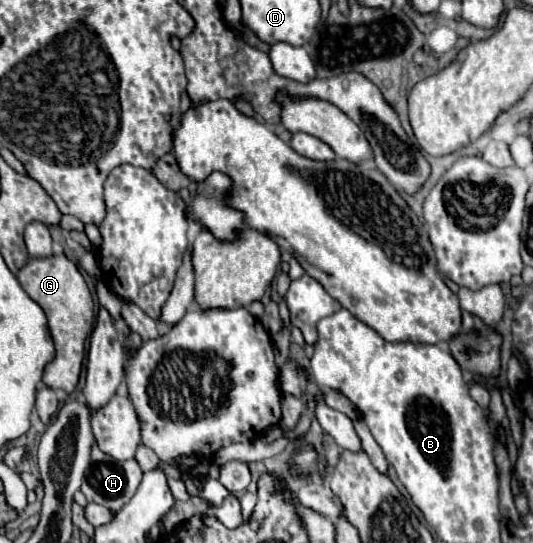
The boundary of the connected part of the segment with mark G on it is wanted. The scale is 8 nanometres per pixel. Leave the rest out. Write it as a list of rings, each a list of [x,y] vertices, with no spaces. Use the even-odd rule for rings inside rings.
[[[64,254],[50,256],[50,258],[30,258],[28,264],[18,272],[18,282],[22,284],[24,292],[44,310],[48,318],[48,328],[54,340],[54,358],[44,368],[42,382],[52,390],[62,388],[64,392],[72,392],[78,384],[82,358],[84,358],[84,342],[92,332],[94,324],[94,304],[90,290],[72,260]]]

